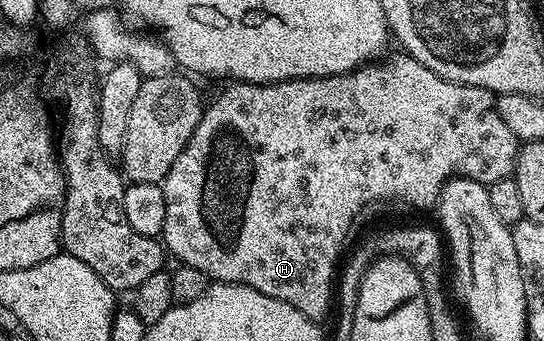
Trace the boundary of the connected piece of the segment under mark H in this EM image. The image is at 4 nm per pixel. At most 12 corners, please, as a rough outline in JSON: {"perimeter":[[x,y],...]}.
{"perimeter":[[406,53],[232,82],[161,242],[323,321],[362,207],[514,172],[484,87]]}

